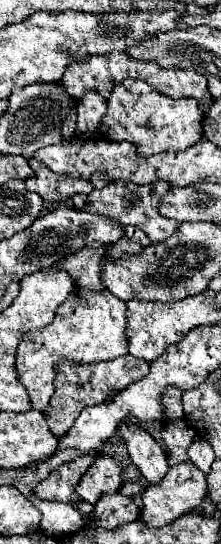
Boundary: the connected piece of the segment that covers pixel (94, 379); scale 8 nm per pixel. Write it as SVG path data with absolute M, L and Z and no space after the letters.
M121 356L117 360L109 360L109 362L97 362L97 364L85 364L81 368L77 368L77 364L61 364L59 372L57 372L57 386L55 386L55 394L45 410L45 418L49 422L49 428L55 436L63 436L75 422L75 418L79 416L79 412L87 406L95 406L101 404L109 394L119 392L123 388L127 388L129 384L141 380L145 376L145 372L149 372L149 364L145 364L143 360L133 360L133 356Z

